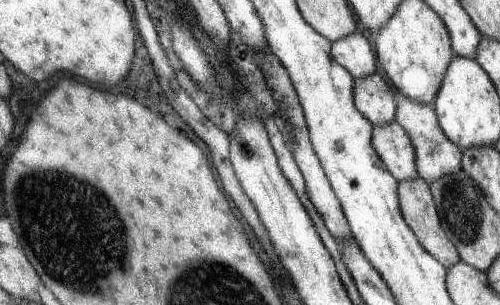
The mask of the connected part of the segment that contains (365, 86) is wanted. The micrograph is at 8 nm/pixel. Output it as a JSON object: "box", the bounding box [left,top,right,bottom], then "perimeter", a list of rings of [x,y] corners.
{"box":[354,71,395,126],"perimeter":[[[377,71],[357,79],[354,103],[374,126],[387,125],[394,121],[395,94]]]}

